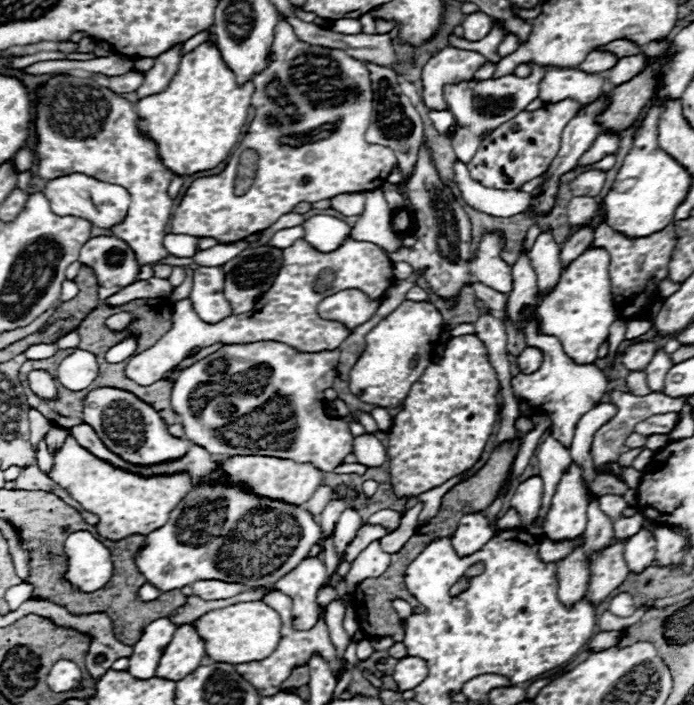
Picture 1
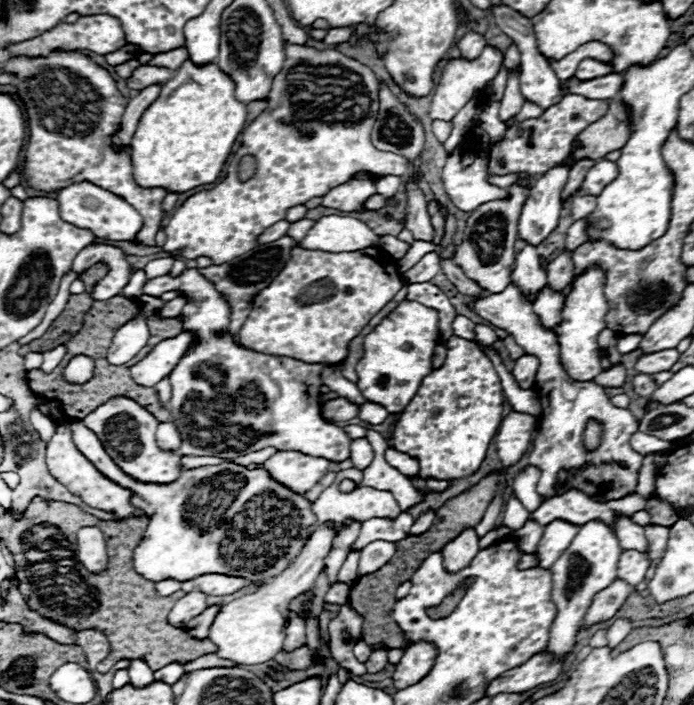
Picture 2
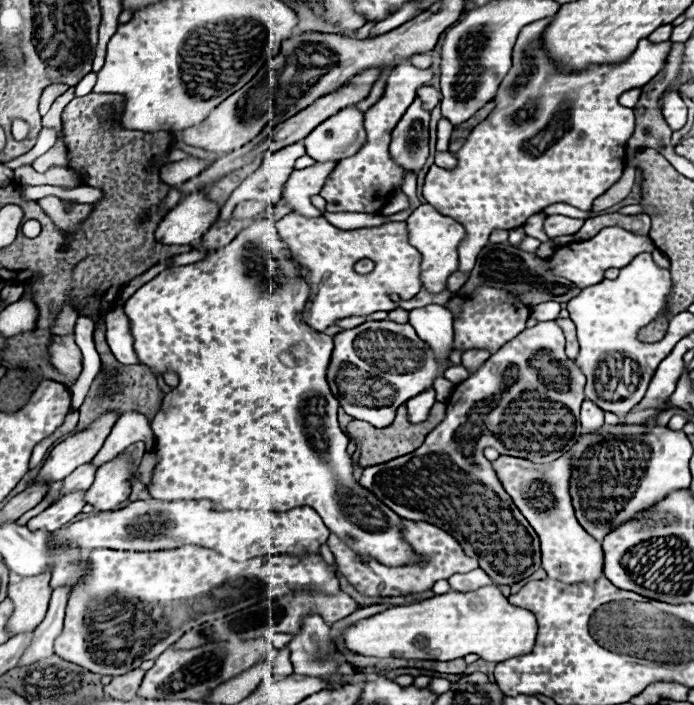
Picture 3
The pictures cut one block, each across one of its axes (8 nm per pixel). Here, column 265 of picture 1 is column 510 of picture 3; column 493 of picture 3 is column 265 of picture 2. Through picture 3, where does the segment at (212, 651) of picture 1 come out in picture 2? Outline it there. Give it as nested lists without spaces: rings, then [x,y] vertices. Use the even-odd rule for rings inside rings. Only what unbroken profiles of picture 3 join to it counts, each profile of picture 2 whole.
[[[324,526],[318,528],[318,532],[304,546],[302,554],[296,558],[296,562],[292,562],[280,576],[264,584],[254,594],[242,596],[222,606],[208,634],[208,638],[218,646],[216,654],[220,658],[234,660],[236,664],[262,664],[272,660],[282,650],[286,638],[284,628],[288,626],[290,602],[314,584],[314,580],[324,568],[324,558],[330,552],[330,546],[332,546],[332,532]]]

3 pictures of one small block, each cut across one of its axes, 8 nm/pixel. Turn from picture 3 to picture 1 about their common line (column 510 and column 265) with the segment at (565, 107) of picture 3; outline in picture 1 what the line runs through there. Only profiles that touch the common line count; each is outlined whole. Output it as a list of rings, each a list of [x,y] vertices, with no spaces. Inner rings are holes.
[[[280,20],[274,26],[274,42],[270,46],[272,62],[260,74],[254,76],[252,106],[256,110],[248,132],[244,134],[238,148],[228,158],[226,168],[214,176],[196,178],[186,190],[180,206],[172,214],[172,232],[190,234],[196,238],[216,238],[220,244],[232,244],[244,240],[260,230],[266,230],[280,216],[288,214],[298,202],[318,202],[334,198],[338,194],[366,192],[380,188],[396,156],[390,148],[380,144],[370,144],[366,140],[366,130],[372,116],[372,86],[370,72],[366,64],[348,56],[342,50],[332,50],[324,46],[310,46],[294,34],[294,28]],[[324,126],[324,128],[322,128]],[[324,132],[324,134],[322,134]],[[294,140],[302,140],[300,146],[292,146]],[[252,148],[258,152],[258,170],[248,196],[234,196],[234,178],[238,168],[238,158],[242,150]]]

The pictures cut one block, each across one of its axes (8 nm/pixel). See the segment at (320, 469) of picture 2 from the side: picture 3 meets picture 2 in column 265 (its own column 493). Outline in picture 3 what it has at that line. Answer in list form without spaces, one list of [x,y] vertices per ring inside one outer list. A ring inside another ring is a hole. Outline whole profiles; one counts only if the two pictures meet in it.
[[[564,454],[562,458],[550,464],[534,464],[526,458],[500,456],[492,462],[498,478],[502,480],[506,492],[512,496],[518,510],[526,516],[530,526],[540,536],[542,548],[542,568],[554,580],[566,584],[596,582],[604,576],[604,554],[602,544],[596,542],[576,520],[570,496],[570,478],[572,478],[572,456]]]

